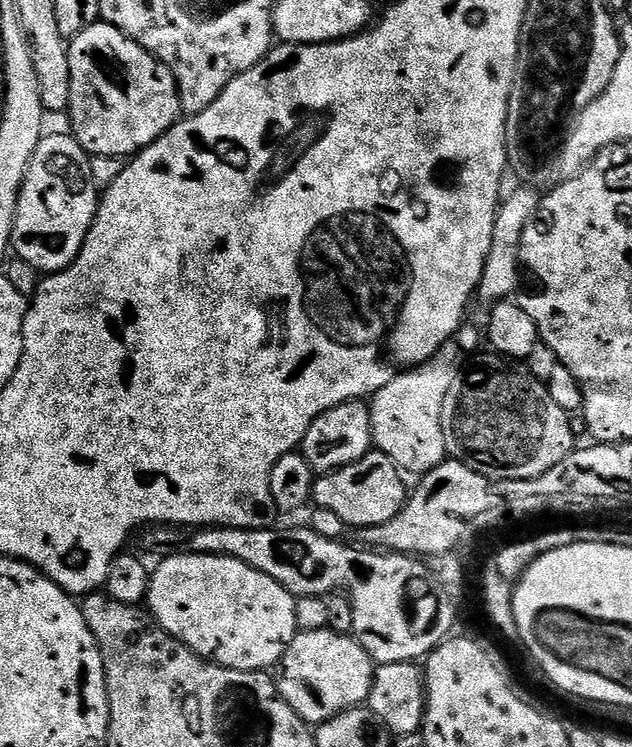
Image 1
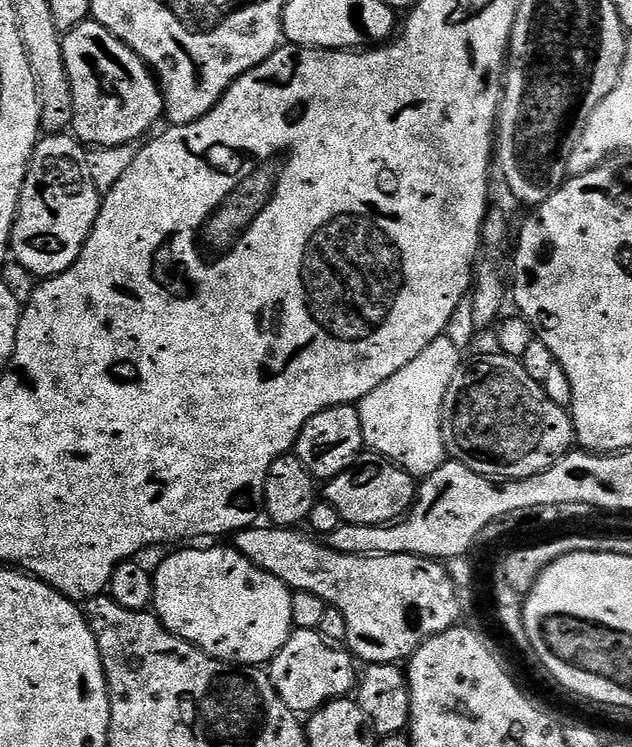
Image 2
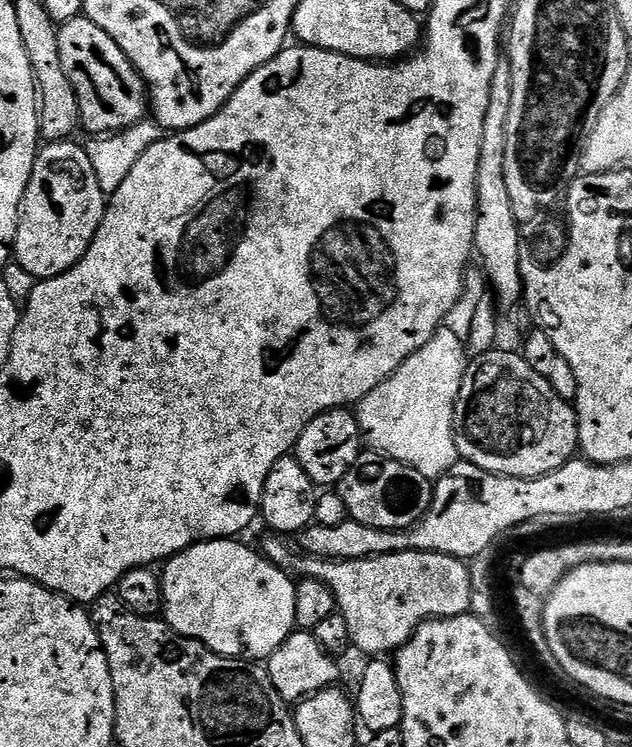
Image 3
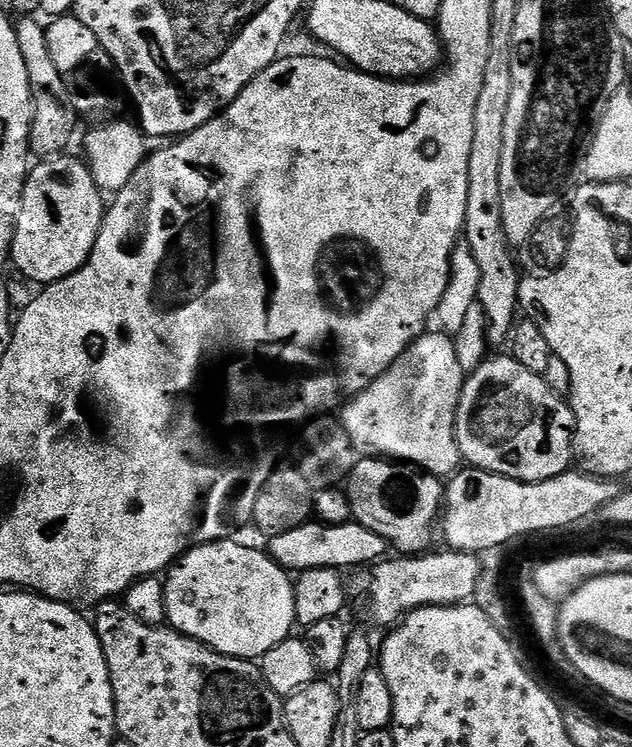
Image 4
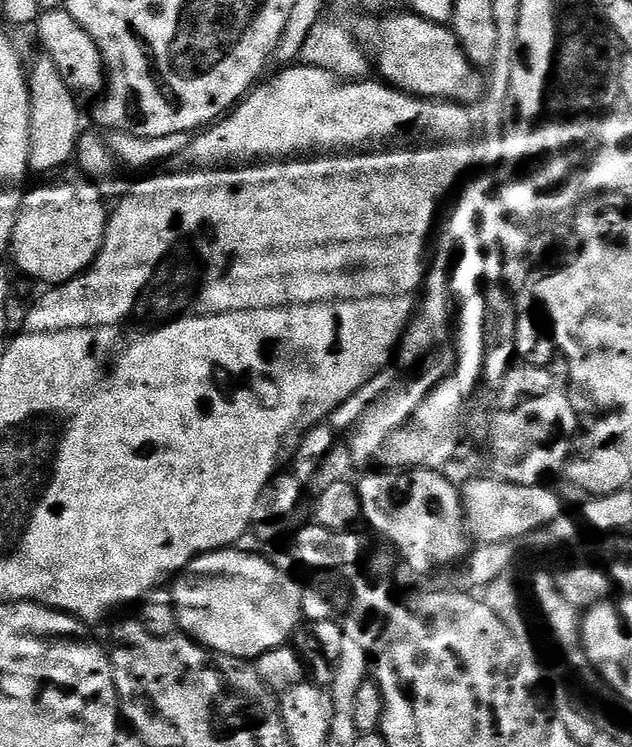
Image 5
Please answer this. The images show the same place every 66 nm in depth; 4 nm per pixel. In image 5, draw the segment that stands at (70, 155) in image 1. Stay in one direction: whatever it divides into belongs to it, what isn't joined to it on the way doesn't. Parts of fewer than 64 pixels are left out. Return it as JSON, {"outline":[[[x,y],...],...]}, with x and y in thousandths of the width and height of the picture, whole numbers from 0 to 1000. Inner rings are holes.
{"outline":[[[125,238],[127,241],[108,241],[103,246],[76,246],[71,252],[57,252],[40,256],[38,268],[32,273],[32,284],[25,288],[25,301],[19,309],[19,324],[16,328],[16,343],[25,347],[25,353],[44,369],[52,369],[57,375],[65,375],[66,379],[76,380],[70,383],[87,383],[103,380],[108,375],[116,375],[125,369],[128,364],[138,364],[142,355],[152,348],[152,341],[158,337],[158,331],[165,323],[165,311],[171,305],[171,292],[174,288],[172,280],[165,280],[165,268],[158,264],[158,257],[150,245],[139,238]]]}

